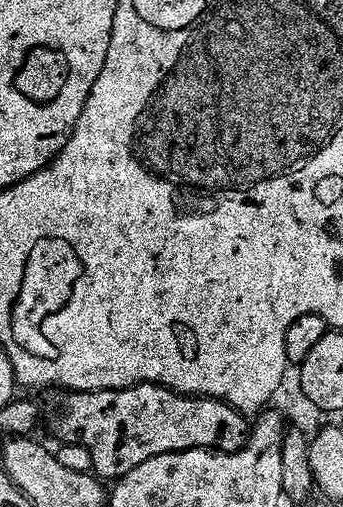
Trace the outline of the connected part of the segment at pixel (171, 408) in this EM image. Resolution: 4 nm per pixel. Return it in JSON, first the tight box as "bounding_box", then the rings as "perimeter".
{"bounding_box":[57,385,251,483],"perimeter":[[[136,385],[133,389],[75,393],[68,399],[69,406],[57,425],[57,433],[62,437],[60,440],[64,444],[81,445],[87,451],[91,451],[93,473],[105,483],[116,483],[121,478],[131,475],[135,467],[143,467],[143,463],[161,455],[183,453],[192,449],[212,450],[214,446],[222,453],[237,453],[244,449],[251,432],[250,422],[245,422],[248,421],[246,414],[236,413],[224,401],[190,399],[161,385]]]}

